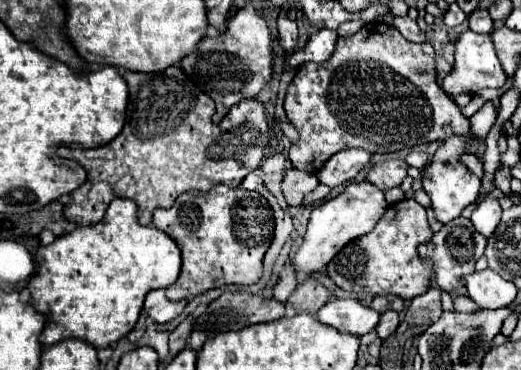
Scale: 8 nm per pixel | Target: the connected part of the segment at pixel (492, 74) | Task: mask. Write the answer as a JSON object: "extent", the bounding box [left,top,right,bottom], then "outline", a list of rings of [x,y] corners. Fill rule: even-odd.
{"extent":[443,29,505,95],"outline":[[[467,29],[465,33],[461,33],[457,45],[455,45],[455,69],[443,79],[443,89],[445,93],[453,95],[453,93],[477,93],[479,89],[501,89],[505,85],[505,71],[499,63],[495,45],[491,35],[479,35],[471,29]]]}

